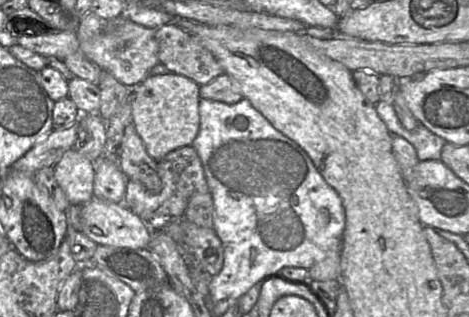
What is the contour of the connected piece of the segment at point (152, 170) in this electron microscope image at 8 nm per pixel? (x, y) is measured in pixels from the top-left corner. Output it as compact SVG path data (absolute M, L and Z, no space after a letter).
M133 123L124 130L118 165L129 180L140 183L151 193L158 194L161 191L157 161L147 153Z

